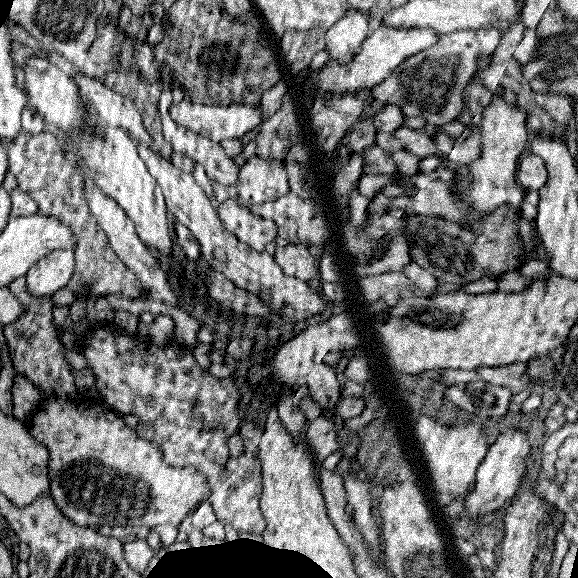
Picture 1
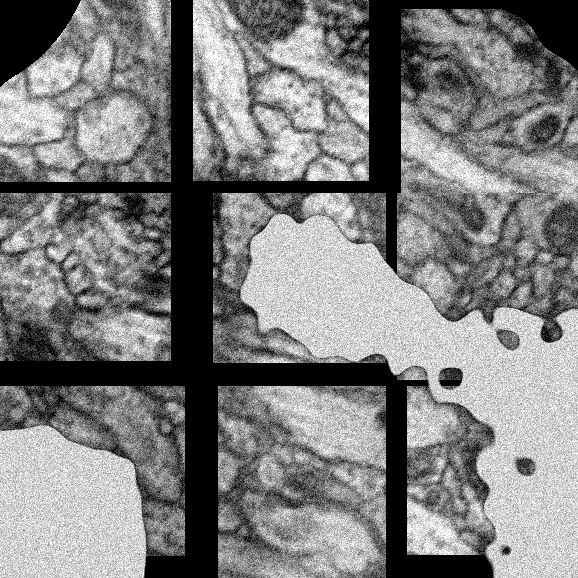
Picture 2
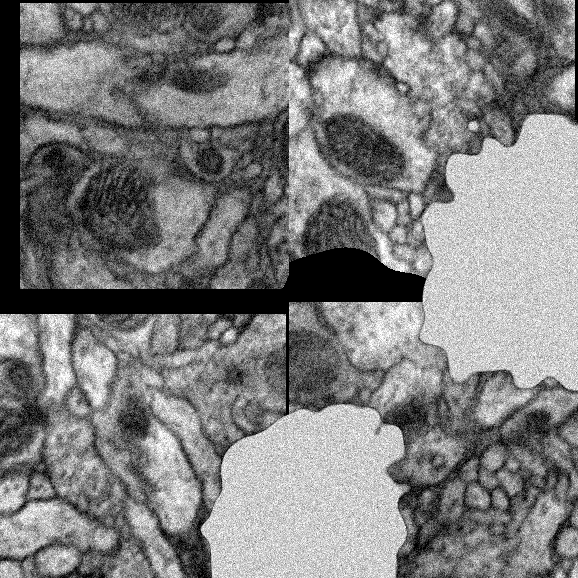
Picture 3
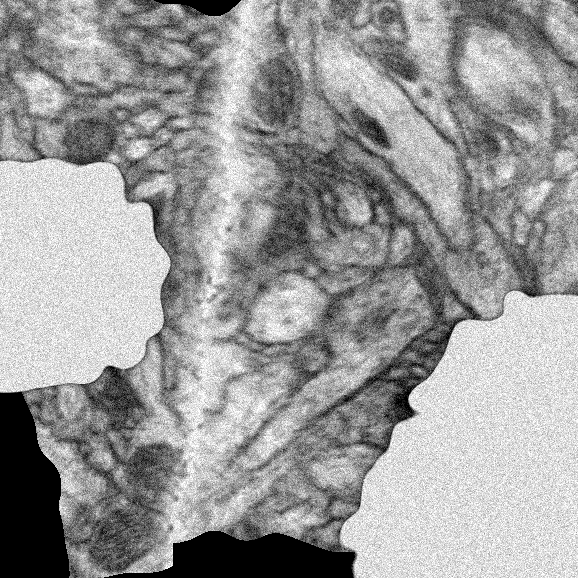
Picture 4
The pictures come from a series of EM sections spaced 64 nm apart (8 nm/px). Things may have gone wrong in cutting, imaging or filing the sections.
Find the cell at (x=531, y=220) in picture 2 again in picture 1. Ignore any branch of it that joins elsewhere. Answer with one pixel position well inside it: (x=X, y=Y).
(x=428, y=88)

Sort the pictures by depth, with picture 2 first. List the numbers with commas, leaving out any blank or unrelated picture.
2, 4, 1, 3

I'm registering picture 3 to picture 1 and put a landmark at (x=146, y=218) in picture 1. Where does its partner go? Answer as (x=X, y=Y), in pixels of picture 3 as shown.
(x=175, y=513)

